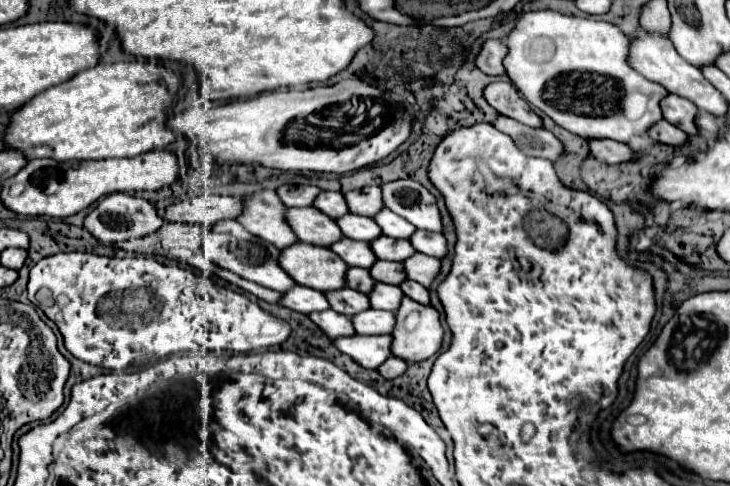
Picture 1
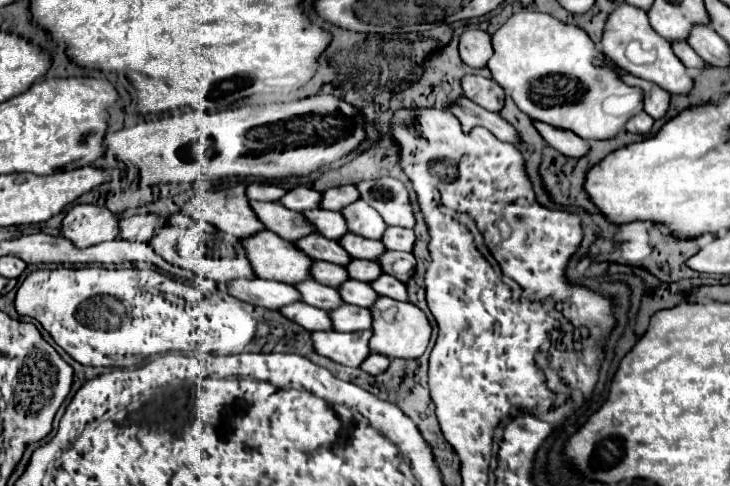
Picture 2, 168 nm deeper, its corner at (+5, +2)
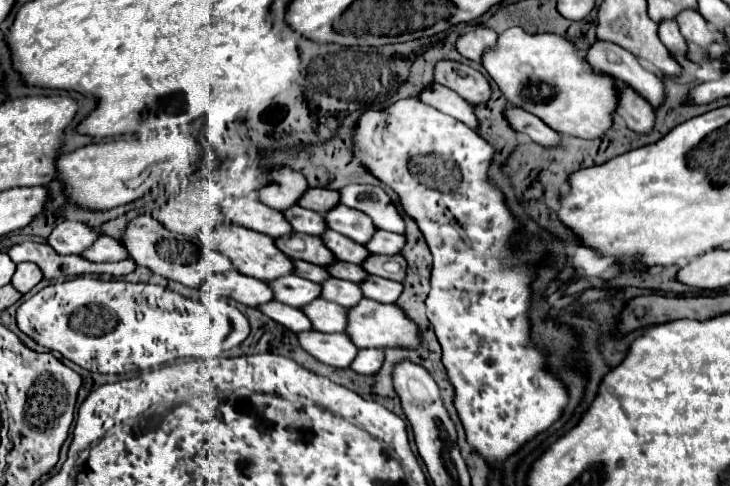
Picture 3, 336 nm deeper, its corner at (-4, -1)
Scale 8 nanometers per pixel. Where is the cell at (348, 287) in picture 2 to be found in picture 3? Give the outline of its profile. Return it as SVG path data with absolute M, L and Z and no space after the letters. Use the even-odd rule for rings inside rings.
M326 279L322 283L322 297L332 301L332 303L338 303L338 305L350 309L362 299L362 293L360 293L358 283L342 281L342 279ZM350 295L354 295L354 297L350 297Z

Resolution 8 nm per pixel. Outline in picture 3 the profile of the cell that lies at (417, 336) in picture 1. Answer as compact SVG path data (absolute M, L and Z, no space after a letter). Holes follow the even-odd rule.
M360 299L356 307L348 309L348 327L346 335L356 343L358 349L366 347L408 347L414 349L420 343L420 329L414 321L410 321L396 305L376 303L372 299Z

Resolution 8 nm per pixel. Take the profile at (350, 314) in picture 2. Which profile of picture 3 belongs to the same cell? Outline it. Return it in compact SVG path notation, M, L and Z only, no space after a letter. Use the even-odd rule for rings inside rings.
M316 299L316 303L308 303L304 307L308 319L312 319L312 329L322 333L344 333L346 329L346 309L330 303L326 299Z

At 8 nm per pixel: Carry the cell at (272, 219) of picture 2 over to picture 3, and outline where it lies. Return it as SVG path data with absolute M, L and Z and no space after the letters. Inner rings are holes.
M226 197L220 203L222 215L234 223L234 225L242 225L246 229L264 233L272 239L284 237L284 233L292 233L290 223L284 219L284 215L268 205L264 205L262 201L258 201L256 197Z

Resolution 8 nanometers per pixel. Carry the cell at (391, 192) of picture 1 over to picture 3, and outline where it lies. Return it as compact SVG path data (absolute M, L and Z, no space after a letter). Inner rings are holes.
M346 185L340 189L340 203L364 211L376 229L402 233L404 219L396 205L388 199L386 191L378 185Z

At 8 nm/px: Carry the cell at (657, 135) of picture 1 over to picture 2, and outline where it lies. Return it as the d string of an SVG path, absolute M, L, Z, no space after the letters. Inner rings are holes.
M641 112L641 114L633 116L625 128L629 132L635 132L635 134L647 134L653 128L653 118L647 112Z

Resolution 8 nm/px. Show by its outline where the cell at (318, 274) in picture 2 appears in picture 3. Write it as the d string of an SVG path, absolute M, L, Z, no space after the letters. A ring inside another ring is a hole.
M292 261L292 263L296 263L294 275L300 275L300 277L304 277L304 279L308 279L308 281L324 283L324 281L330 277L330 275L326 273L326 269L320 267L320 265L312 265L312 263L304 263L304 261Z

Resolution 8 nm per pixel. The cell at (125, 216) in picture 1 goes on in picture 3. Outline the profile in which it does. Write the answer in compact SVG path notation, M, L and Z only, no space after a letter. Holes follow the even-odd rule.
M62 221L52 229L46 243L58 255L72 255L72 253L76 255L82 253L86 247L90 247L96 239L98 231L94 227L88 227L78 221Z

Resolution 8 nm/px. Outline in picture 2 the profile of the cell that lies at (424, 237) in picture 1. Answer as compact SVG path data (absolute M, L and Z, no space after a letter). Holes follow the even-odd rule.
M387 228L381 242L385 244L387 250L411 252L411 248L415 244L415 232L409 228Z

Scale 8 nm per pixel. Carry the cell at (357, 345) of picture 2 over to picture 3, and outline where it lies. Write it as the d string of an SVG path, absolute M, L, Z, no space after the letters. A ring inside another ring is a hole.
M300 331L296 335L304 351L308 351L314 359L332 367L348 367L358 353L356 345L344 333Z

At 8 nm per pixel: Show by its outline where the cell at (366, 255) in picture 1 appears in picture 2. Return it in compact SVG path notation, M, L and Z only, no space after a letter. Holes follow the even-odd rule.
M313 232L311 236L297 240L295 244L299 250L303 250L313 260L327 260L327 262L341 264L341 266L347 266L351 262L351 256L347 256L347 252L343 252L343 246L339 244L339 240L327 240L319 232Z

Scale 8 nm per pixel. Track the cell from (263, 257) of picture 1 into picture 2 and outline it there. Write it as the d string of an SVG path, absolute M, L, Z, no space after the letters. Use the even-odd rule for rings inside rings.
M169 216L165 226L149 242L155 248L155 252L159 252L167 262L181 268L189 268L197 272L201 278L209 278L215 282L231 282L237 278L245 278L245 280L257 278L249 264L247 250L243 248L243 244L235 240L235 236L227 236L225 232L219 232L213 224L207 224L207 222L197 222L187 216L179 218L179 222L175 220L171 222L171 216Z

